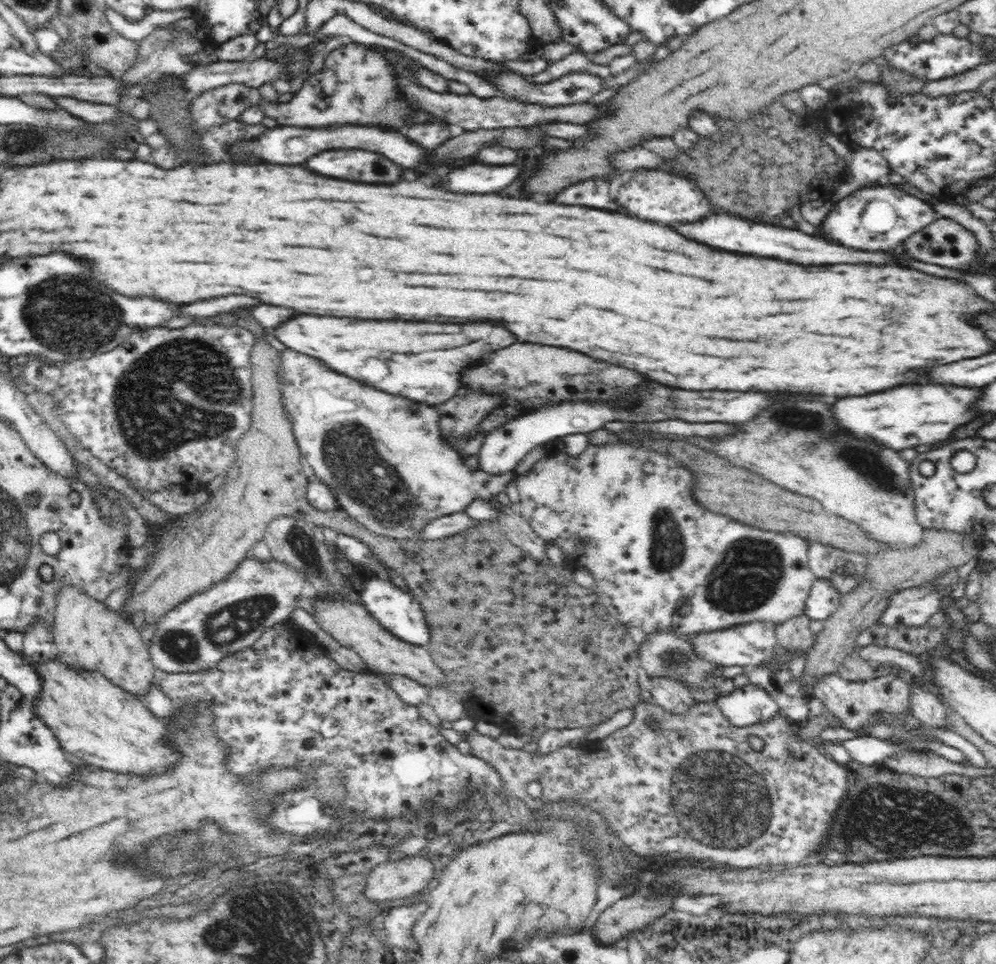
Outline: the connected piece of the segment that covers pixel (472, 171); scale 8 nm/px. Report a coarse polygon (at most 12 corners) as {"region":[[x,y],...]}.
{"region":[[472,164],[452,170],[444,188],[488,194],[510,186],[518,166]]}

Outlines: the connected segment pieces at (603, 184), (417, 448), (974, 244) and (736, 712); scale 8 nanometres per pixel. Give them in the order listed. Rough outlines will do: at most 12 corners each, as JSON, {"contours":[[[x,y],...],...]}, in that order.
{"contours":[[[606,180],[574,184],[550,198],[566,206],[620,212]],[[280,354],[301,456],[370,532],[514,480],[470,470],[434,408]],[[946,217],[902,244],[914,260],[962,272],[980,262],[973,232]],[[750,683],[718,696],[727,721],[738,727],[780,714],[766,689]]]}

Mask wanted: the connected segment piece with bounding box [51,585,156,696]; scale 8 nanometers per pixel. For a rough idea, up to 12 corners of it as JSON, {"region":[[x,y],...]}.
{"region":[[59,588],[58,661],[142,696],[154,663],[140,625]]}

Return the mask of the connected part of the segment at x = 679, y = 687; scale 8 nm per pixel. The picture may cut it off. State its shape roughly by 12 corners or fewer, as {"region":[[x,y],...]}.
{"region":[[666,676],[650,678],[651,694],[669,713],[694,704],[690,688]]}

